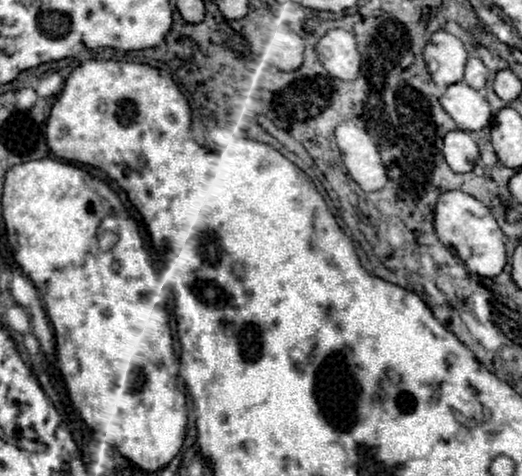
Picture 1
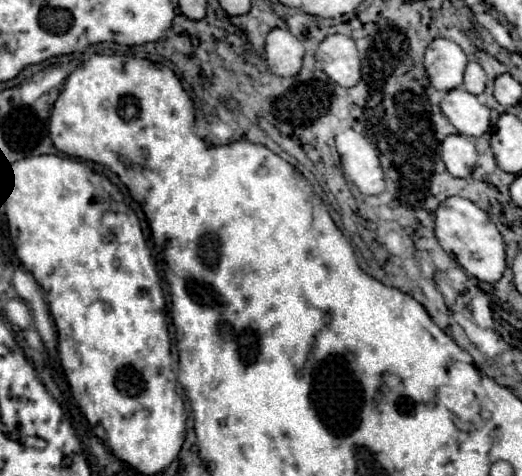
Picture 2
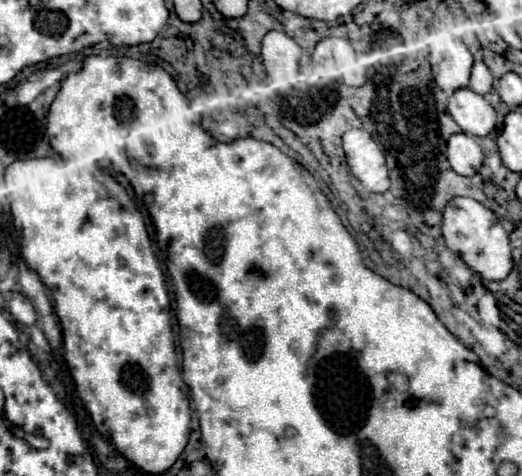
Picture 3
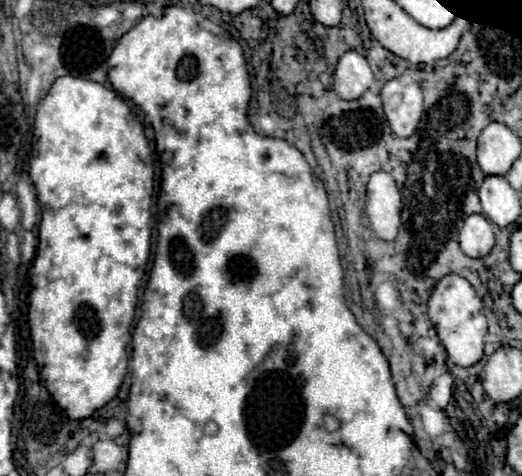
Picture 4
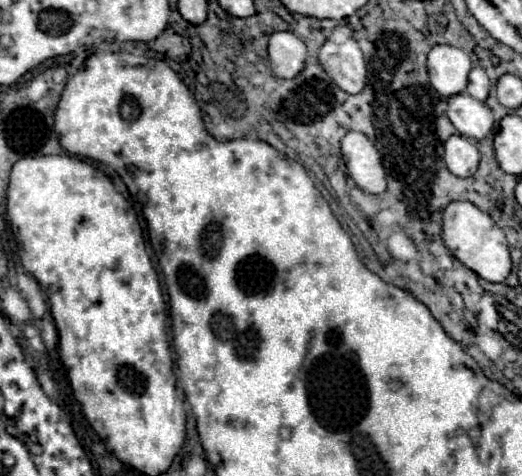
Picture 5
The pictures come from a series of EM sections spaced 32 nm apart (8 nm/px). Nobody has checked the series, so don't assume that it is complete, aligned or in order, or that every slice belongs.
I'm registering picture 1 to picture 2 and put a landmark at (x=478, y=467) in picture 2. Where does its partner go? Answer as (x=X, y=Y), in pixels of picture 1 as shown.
(x=480, y=462)

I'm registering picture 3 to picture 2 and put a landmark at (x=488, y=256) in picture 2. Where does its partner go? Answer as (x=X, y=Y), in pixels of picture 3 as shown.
(x=493, y=254)

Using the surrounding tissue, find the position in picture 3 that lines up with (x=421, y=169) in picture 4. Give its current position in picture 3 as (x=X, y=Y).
(x=389, y=112)

